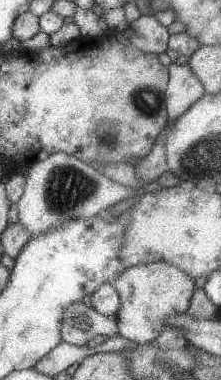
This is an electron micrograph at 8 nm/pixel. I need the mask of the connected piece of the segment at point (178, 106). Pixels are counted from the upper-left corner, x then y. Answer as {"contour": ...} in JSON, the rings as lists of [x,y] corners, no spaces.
{"contour":[[[172,62],[168,66],[168,81],[161,104],[167,113],[167,119],[175,120],[205,94],[205,89],[191,73],[188,63]]]}

